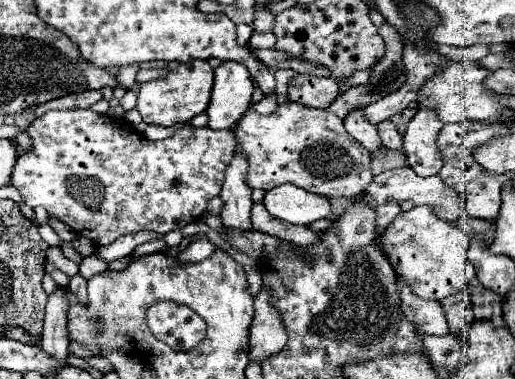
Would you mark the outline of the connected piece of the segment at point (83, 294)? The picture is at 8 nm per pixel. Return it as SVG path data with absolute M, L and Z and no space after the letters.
M81 275L71 277L69 291L79 299L79 303L87 303L87 281Z

